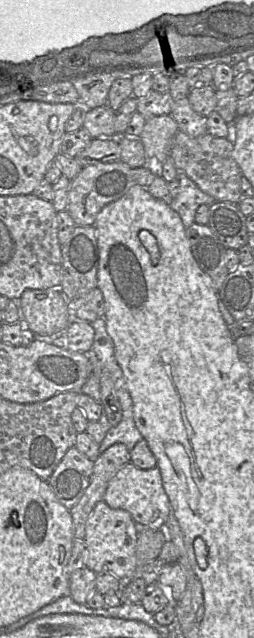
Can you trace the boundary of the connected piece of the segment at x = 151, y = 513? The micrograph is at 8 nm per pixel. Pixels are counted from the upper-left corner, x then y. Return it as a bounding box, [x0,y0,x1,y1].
[103,462,172,530]

